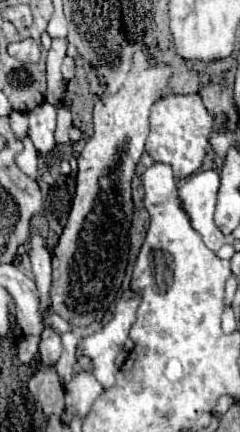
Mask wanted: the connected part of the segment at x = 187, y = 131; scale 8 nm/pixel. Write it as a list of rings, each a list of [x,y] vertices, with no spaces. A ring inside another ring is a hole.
[[[199,94],[187,96],[167,96],[153,104],[149,116],[151,132],[145,142],[145,150],[155,162],[165,162],[173,166],[175,178],[187,178],[189,174],[201,168],[201,162],[207,154],[209,134],[213,126],[213,118],[205,110]]]

